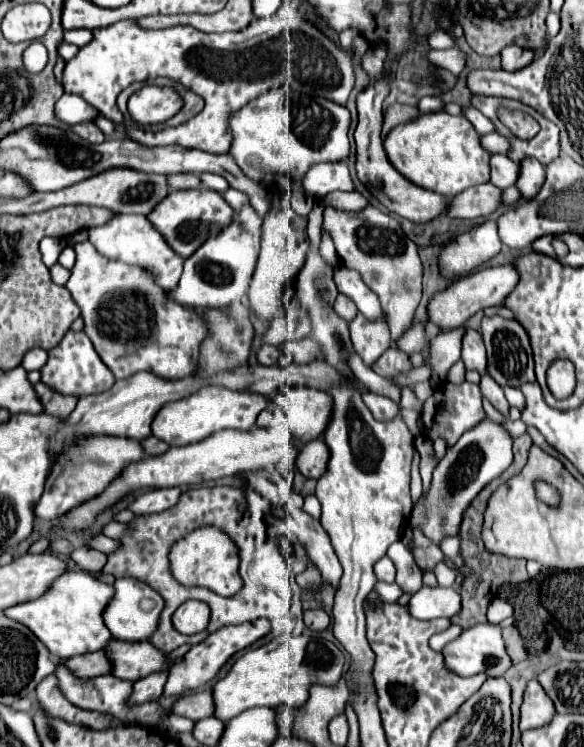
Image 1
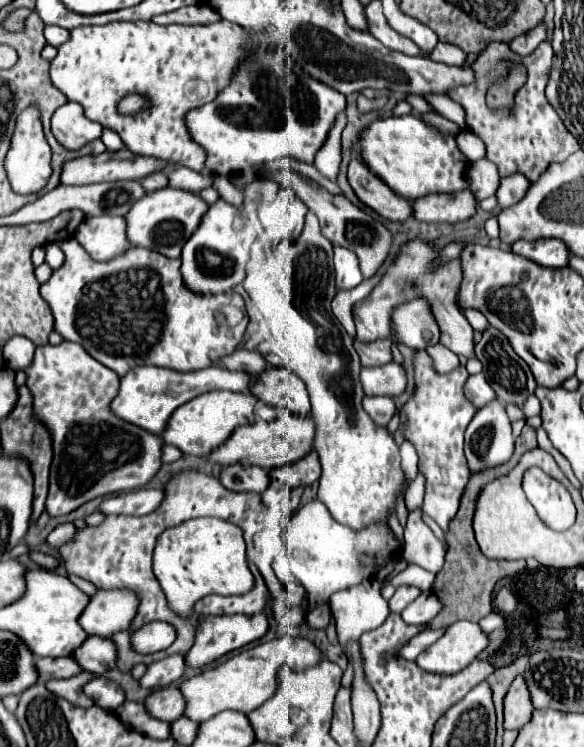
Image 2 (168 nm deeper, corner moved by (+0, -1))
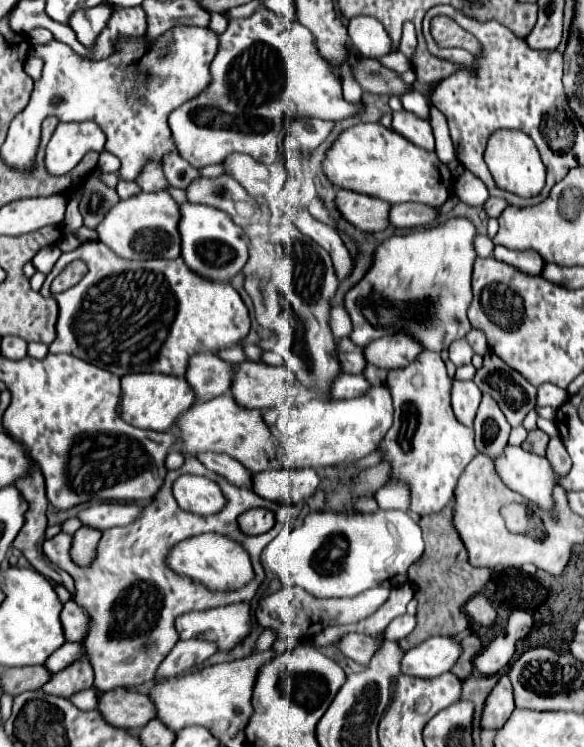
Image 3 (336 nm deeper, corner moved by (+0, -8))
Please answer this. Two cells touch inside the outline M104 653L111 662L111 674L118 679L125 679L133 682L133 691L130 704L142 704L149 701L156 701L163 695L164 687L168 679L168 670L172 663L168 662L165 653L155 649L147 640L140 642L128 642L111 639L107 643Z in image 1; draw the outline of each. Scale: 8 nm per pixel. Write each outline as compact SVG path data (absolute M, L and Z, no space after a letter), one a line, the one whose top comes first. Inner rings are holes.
M111 639L104 653L111 662L111 674L118 679L136 682L150 673L170 670L165 653L155 649L147 640L128 642Z
M168 670L159 671L133 682L130 704L142 704L159 699L163 695L168 675Z

